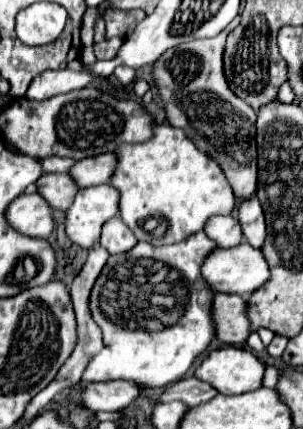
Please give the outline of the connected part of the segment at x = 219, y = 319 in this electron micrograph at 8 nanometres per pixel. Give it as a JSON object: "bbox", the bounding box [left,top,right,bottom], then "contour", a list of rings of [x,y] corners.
{"bbox":[213,294,249,346],"contour":[[[215,294],[213,298],[213,326],[217,340],[231,346],[245,344],[249,336],[247,302],[237,294]]]}

